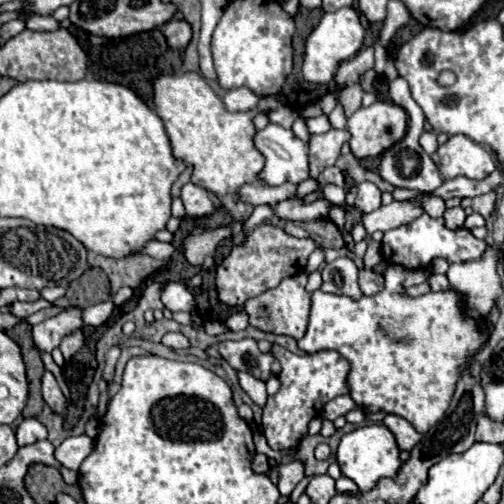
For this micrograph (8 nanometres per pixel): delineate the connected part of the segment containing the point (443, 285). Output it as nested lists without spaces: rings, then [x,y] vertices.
[[[430,275],[428,279],[432,291],[448,291],[450,289],[450,281],[446,275]]]

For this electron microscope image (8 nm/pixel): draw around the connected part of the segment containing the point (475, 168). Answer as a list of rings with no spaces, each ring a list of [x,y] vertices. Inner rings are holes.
[[[452,135],[444,145],[436,149],[432,161],[438,165],[444,179],[462,175],[476,181],[488,177],[496,169],[492,155],[480,143],[464,135]]]

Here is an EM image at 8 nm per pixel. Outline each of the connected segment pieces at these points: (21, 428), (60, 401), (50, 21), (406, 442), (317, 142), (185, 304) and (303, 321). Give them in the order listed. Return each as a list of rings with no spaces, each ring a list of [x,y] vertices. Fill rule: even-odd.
[[[24,419],[16,429],[16,441],[20,447],[32,445],[42,439],[46,439],[46,427],[42,423],[38,423],[36,419]]]
[[[46,371],[44,377],[42,377],[42,395],[44,395],[46,405],[54,413],[64,413],[66,411],[66,397],[60,391],[60,387],[58,387],[58,383],[56,383],[56,379],[50,371]]]
[[[48,15],[48,17],[30,17],[26,21],[26,27],[30,31],[54,31],[58,27],[58,21],[52,15]]]
[[[386,415],[384,421],[382,421],[396,437],[396,443],[402,451],[412,451],[416,443],[420,443],[422,435],[404,419],[404,417],[398,417],[398,415]]]
[[[330,129],[322,135],[310,137],[310,177],[316,179],[326,167],[334,165],[340,157],[340,149],[348,143],[348,129]]]
[[[168,283],[162,291],[162,303],[172,311],[194,311],[196,303],[184,283]]]
[[[298,273],[290,279],[284,279],[278,287],[264,291],[258,297],[252,297],[244,303],[244,313],[248,315],[248,321],[252,327],[266,331],[266,333],[276,333],[276,335],[288,335],[294,339],[300,339],[306,333],[308,325],[308,315],[310,315],[310,293],[304,289],[308,281],[306,273]]]

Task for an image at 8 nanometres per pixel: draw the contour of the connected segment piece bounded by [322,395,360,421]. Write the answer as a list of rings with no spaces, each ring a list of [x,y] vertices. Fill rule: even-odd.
[[[342,395],[342,397],[332,399],[332,401],[324,407],[322,417],[328,419],[328,421],[334,421],[334,419],[338,419],[340,415],[346,415],[350,409],[360,409],[360,405],[356,405],[356,403],[352,401],[352,397]]]

